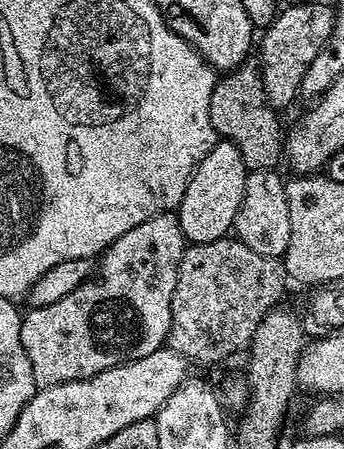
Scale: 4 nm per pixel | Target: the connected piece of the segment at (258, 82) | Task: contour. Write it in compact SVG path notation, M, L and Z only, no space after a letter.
M244 63L233 70L224 72L213 87L213 95L209 99L209 119L213 123L216 134L222 140L231 141L241 151L241 159L245 159L247 170L266 169L278 170L284 160L283 142L285 140L285 125L279 122L280 114L267 102L263 80L259 74L258 64Z

